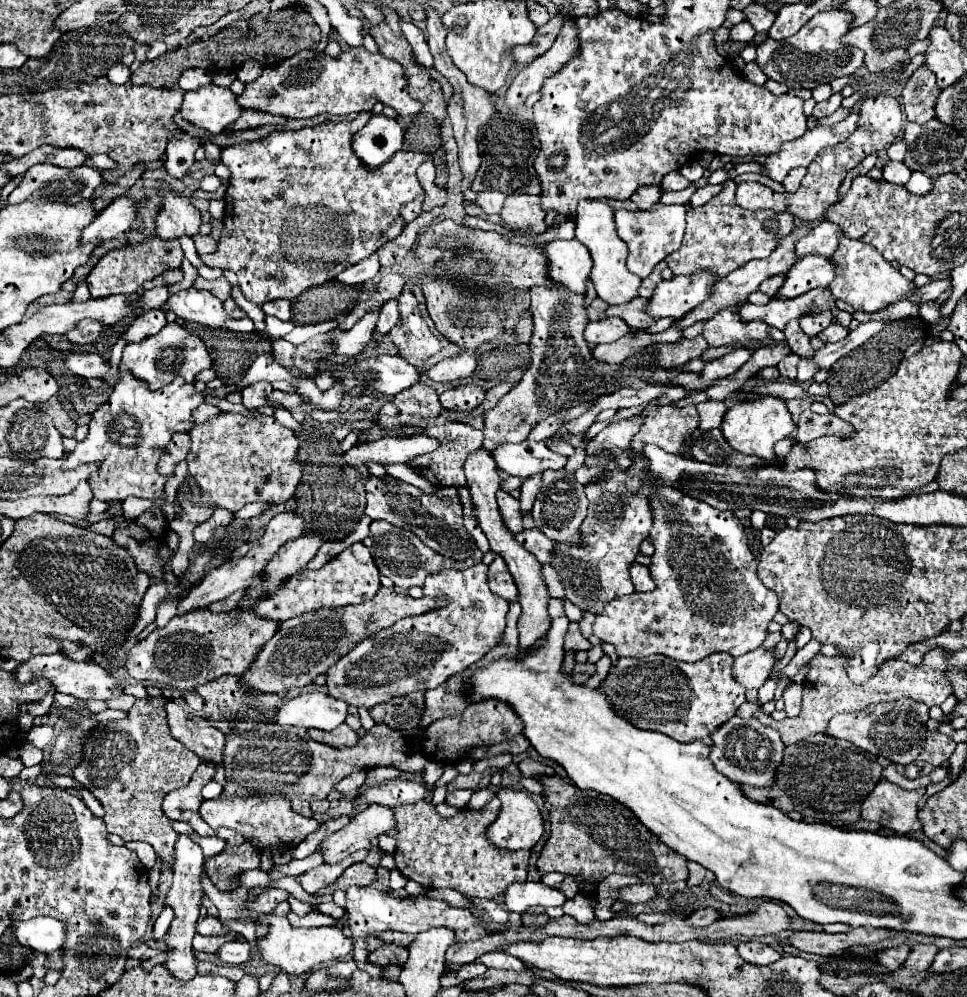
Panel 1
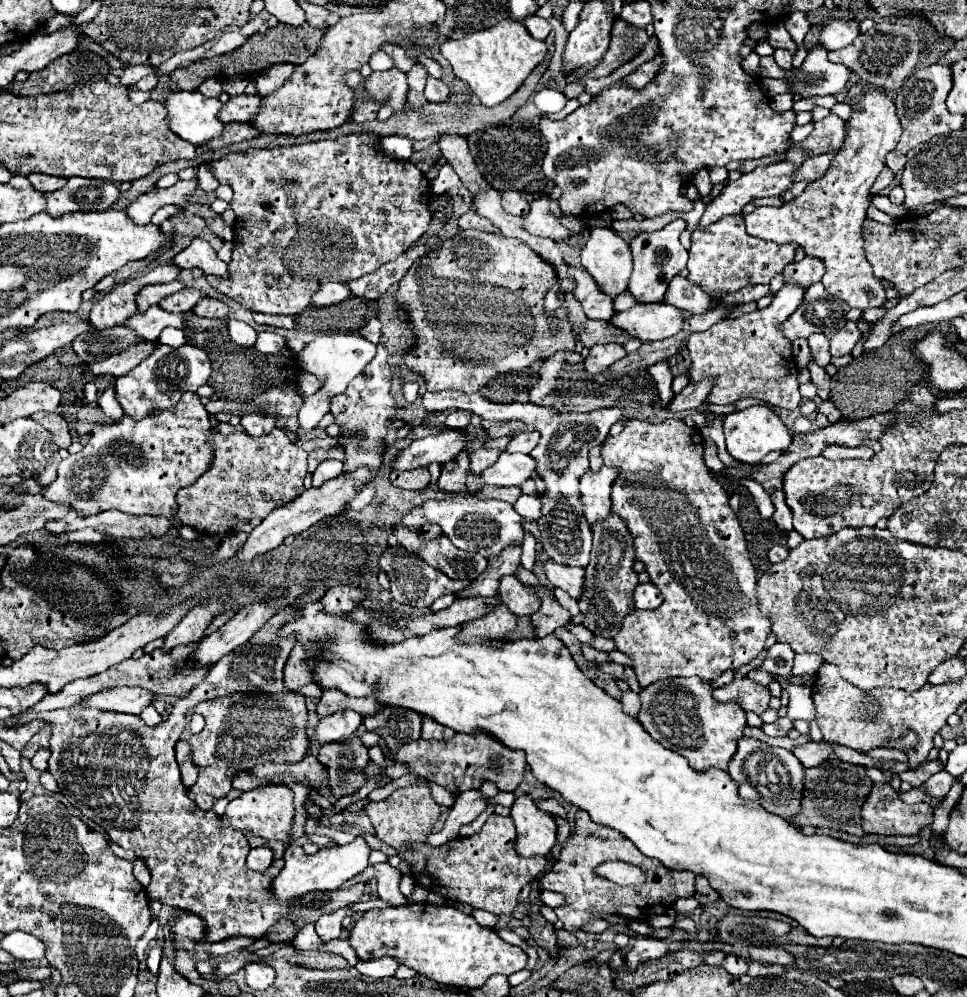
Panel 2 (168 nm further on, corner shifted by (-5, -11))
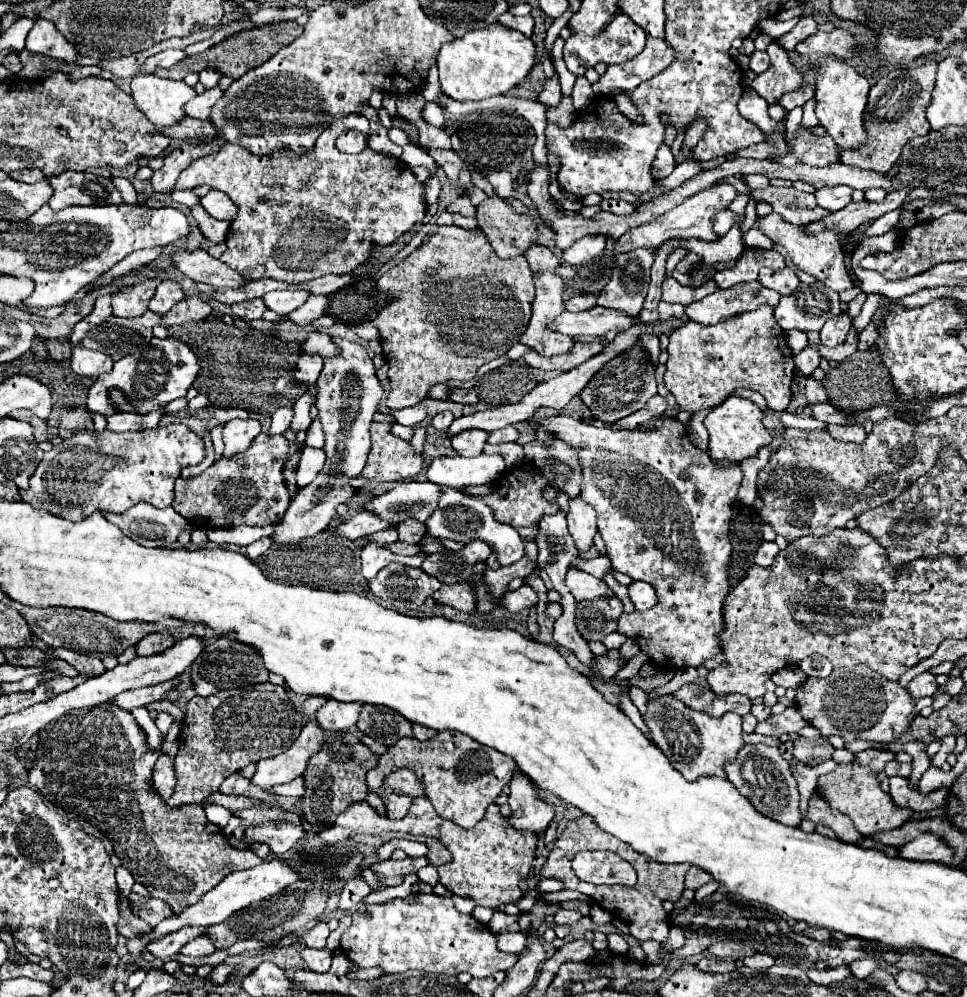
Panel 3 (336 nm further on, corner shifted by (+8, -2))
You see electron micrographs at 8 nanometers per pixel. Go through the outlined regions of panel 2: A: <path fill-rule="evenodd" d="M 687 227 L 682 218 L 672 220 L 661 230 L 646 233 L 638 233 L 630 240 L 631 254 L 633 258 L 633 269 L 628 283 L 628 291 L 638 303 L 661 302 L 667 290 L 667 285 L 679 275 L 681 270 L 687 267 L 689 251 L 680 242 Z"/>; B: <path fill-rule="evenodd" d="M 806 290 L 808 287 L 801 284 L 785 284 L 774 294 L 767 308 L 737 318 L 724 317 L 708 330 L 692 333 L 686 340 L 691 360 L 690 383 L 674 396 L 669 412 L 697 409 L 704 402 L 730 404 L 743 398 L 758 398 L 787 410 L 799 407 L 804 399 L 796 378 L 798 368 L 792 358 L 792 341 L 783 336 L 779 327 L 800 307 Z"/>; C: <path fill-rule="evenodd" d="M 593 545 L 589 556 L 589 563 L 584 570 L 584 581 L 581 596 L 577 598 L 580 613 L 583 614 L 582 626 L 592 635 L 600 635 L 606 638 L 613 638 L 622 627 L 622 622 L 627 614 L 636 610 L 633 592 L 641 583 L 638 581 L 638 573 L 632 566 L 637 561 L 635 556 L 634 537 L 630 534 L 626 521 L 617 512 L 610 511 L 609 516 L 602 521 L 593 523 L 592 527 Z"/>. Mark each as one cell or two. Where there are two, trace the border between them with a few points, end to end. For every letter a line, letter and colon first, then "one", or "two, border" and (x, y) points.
A: one
B: two, border (690, 383), (703, 377), (711, 376), (716, 380), (705, 401)
C: one

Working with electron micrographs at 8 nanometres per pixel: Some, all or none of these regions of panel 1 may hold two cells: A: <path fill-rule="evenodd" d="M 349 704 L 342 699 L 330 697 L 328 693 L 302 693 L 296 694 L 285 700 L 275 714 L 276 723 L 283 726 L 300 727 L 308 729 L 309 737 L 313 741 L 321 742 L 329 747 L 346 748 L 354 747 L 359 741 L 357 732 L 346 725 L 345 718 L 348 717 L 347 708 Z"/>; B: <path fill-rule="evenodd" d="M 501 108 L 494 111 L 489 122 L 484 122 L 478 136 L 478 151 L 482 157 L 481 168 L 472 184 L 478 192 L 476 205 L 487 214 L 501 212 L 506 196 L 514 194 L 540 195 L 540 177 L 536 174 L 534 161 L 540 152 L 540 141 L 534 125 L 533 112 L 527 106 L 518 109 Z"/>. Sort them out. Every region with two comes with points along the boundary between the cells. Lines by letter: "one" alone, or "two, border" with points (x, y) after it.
A: two, border (343, 723), (338, 724), (330, 731), (319, 728), (308, 730)
B: two, border (478, 192), (486, 189), (498, 189), (506, 195)

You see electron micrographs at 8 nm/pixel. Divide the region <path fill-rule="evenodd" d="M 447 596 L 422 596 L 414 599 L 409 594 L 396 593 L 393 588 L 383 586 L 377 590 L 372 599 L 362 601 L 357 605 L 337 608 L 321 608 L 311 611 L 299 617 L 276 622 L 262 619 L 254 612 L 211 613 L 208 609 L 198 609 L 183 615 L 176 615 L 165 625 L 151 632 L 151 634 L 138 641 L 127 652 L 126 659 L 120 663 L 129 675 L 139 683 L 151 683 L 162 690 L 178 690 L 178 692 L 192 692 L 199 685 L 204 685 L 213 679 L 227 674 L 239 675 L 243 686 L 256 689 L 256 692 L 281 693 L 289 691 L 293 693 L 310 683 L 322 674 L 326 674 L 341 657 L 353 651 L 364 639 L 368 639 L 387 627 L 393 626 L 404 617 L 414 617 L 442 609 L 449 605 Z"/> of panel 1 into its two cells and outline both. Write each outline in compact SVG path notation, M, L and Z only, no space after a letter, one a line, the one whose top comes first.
M383 586L372 599L357 605L337 608L321 608L299 617L279 623L275 635L260 649L249 670L240 676L243 686L256 689L256 692L293 693L322 674L326 674L341 657L353 651L364 639L368 639L387 627L393 626L404 617L414 617L442 609L449 605L447 596L422 596L414 599L409 594L396 593L393 588Z
M198 609L172 617L165 627L139 640L127 652L120 667L139 683L151 683L162 690L192 692L199 685L227 674L241 676L278 628L278 622L262 619L254 612L211 613L208 609Z

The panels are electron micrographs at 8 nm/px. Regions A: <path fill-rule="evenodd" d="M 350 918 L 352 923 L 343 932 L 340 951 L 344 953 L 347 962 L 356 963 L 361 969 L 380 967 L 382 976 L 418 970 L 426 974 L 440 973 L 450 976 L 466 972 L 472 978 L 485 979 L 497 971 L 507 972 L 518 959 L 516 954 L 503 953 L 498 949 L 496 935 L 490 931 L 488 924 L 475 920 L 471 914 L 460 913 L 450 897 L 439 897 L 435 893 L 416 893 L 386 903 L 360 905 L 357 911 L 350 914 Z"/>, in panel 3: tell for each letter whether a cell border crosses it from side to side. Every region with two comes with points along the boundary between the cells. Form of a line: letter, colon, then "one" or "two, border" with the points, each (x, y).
A: one

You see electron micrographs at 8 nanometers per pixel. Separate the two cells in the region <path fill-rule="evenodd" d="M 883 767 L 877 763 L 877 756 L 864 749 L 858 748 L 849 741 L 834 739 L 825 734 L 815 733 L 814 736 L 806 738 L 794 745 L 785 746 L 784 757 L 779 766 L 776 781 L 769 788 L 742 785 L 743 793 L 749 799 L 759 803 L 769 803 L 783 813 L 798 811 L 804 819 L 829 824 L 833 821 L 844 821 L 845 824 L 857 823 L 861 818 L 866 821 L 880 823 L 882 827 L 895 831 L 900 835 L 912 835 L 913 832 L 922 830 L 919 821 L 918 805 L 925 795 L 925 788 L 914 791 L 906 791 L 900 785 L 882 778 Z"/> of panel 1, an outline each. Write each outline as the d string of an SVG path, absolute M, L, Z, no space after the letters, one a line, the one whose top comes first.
M820 732L806 738L806 741L785 746L783 761L773 786L760 788L742 785L742 789L747 798L769 803L783 813L798 811L807 820L829 824L833 819L849 825L862 818L863 800L882 779L883 770L877 763L876 755L849 741L834 739Z
M882 778L863 800L860 815L862 819L880 823L896 834L912 835L922 830L917 803L925 795L925 790L906 791L900 785Z

